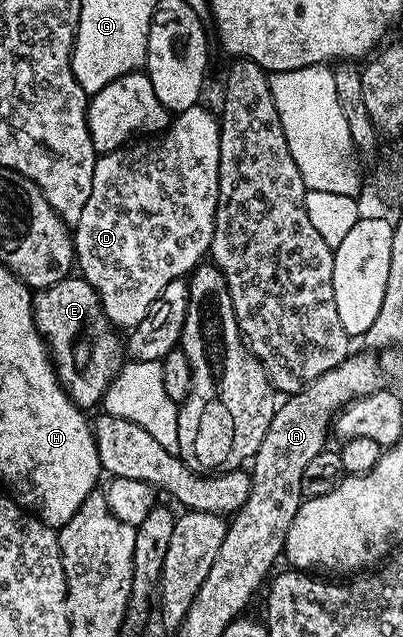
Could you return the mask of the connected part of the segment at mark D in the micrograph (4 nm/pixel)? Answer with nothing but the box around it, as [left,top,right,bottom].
[71,106,221,330]

